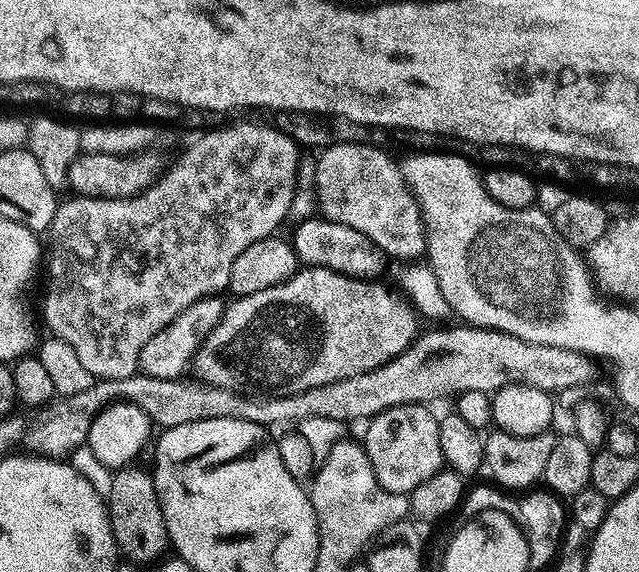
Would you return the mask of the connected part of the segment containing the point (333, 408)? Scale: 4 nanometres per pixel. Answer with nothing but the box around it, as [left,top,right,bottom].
[25,325,600,461]

